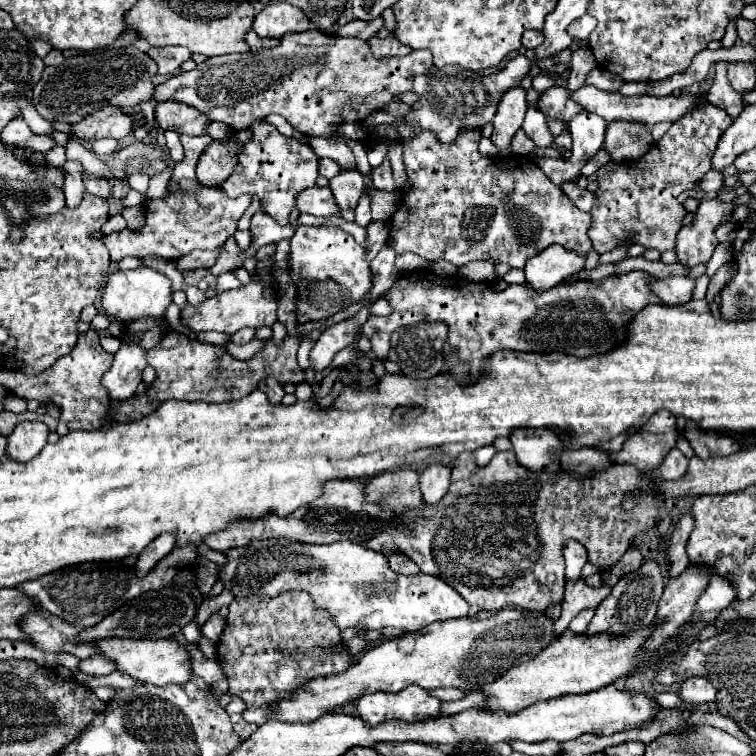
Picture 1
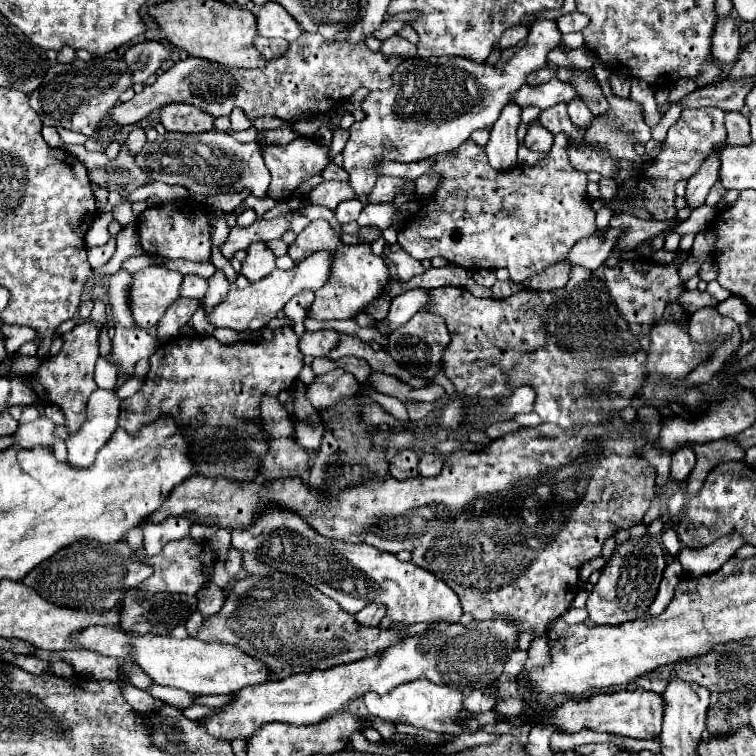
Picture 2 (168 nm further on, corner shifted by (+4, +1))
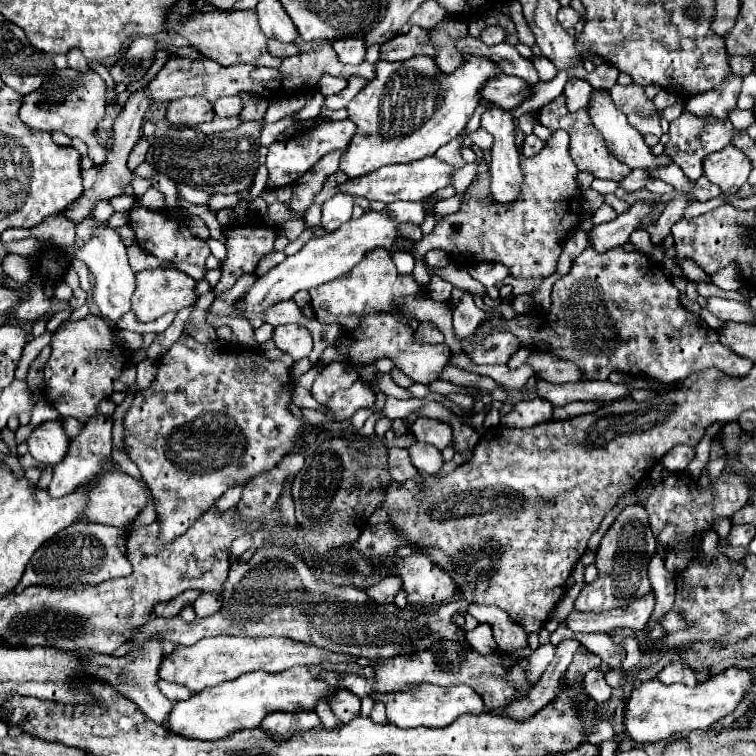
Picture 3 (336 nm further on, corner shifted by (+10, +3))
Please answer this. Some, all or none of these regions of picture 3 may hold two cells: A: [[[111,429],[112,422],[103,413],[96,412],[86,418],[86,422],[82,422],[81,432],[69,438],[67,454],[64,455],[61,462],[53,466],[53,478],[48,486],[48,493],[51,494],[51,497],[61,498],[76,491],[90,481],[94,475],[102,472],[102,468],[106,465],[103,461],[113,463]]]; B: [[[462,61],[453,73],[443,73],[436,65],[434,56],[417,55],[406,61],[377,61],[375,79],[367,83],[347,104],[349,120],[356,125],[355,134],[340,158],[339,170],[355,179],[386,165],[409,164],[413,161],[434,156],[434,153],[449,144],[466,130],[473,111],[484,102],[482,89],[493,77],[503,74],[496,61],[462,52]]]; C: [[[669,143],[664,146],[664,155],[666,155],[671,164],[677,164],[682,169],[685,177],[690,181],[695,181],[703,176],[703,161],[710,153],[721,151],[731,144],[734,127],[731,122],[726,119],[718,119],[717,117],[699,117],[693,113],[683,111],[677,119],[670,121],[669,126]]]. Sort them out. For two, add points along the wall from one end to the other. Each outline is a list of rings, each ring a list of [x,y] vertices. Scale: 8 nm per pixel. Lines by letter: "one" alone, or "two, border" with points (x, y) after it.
A: one
B: one
C: one

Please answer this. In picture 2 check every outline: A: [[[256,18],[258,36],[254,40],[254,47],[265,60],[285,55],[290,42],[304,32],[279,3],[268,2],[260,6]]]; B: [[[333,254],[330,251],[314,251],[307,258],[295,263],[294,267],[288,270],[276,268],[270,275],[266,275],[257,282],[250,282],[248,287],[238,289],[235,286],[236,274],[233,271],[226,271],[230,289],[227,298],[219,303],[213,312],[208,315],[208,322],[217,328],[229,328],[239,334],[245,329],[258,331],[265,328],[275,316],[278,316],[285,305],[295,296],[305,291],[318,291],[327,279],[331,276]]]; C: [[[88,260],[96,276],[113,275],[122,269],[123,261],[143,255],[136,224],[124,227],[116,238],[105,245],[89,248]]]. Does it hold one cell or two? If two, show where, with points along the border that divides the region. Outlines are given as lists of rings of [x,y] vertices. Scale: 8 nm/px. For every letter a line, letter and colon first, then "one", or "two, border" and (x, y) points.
A: two, border (258, 36), (279, 37), (289, 42)
B: one
C: two, border (115, 239), (115, 247), (108, 260), (94, 268)

